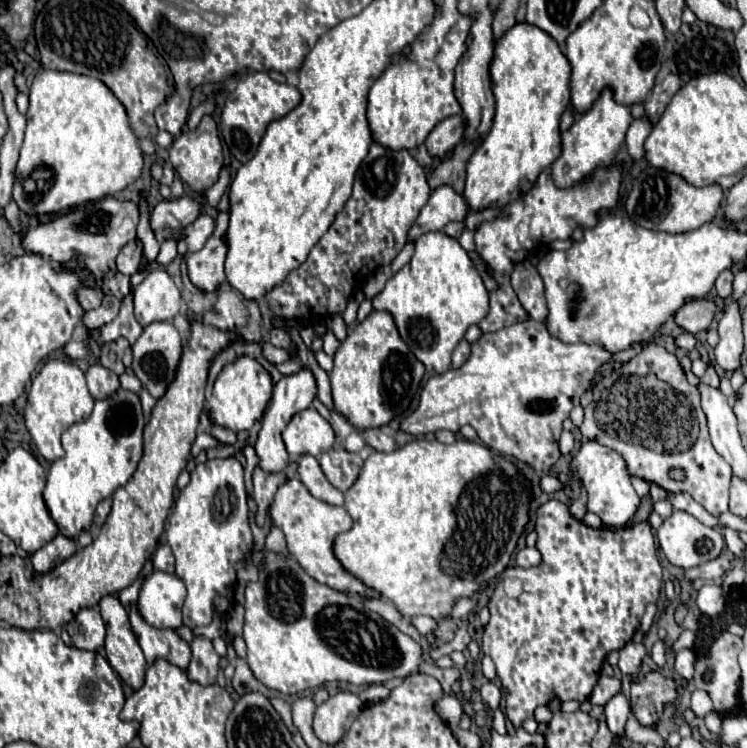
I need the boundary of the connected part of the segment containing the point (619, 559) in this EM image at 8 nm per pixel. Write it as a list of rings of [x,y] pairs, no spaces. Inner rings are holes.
[[[548,501],[544,505],[540,505],[536,509],[536,548],[542,553],[542,563],[530,569],[520,569],[520,567],[508,567],[506,571],[520,571],[520,581],[524,585],[522,593],[518,599],[510,599],[506,597],[504,589],[502,589],[502,581],[494,587],[494,593],[490,597],[490,621],[484,627],[484,639],[482,639],[482,653],[490,655],[492,661],[496,663],[496,671],[498,677],[502,681],[502,689],[506,693],[506,717],[512,721],[512,725],[518,729],[522,727],[522,723],[530,717],[534,717],[534,709],[538,705],[548,705],[548,701],[560,699],[560,701],[586,701],[592,695],[592,689],[600,677],[600,669],[602,663],[606,659],[606,655],[614,649],[622,649],[626,645],[626,641],[632,639],[634,631],[640,625],[640,619],[644,615],[644,609],[648,603],[656,603],[660,597],[660,589],[662,589],[662,567],[658,563],[656,557],[656,545],[654,545],[654,535],[652,535],[652,527],[642,521],[642,523],[634,523],[634,527],[624,527],[624,529],[608,529],[608,527],[600,527],[600,529],[592,529],[588,525],[584,525],[582,521],[578,521],[576,517],[572,517],[572,513],[568,511],[568,507],[560,501]]]

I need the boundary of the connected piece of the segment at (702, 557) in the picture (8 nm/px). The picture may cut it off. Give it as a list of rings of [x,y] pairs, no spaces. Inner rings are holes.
[[[674,511],[672,517],[668,517],[660,529],[658,529],[658,543],[660,549],[664,551],[664,555],[668,557],[668,561],[676,567],[688,569],[688,567],[698,567],[706,561],[712,561],[720,555],[722,547],[724,547],[724,537],[720,531],[702,525],[696,517],[684,513],[684,511]]]

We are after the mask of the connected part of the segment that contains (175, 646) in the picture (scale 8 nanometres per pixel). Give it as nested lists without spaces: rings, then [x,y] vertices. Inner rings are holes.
[[[134,607],[130,609],[130,623],[148,665],[152,665],[156,659],[164,659],[186,671],[190,663],[190,645],[186,641],[178,639],[172,629],[154,629],[136,613]]]

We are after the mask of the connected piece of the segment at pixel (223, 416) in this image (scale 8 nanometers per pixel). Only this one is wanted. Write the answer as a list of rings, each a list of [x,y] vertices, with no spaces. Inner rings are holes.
[[[240,357],[232,365],[226,365],[222,369],[222,373],[218,375],[212,395],[208,399],[208,409],[210,409],[208,421],[212,425],[232,429],[232,431],[250,429],[254,425],[254,421],[262,419],[264,409],[270,401],[270,395],[272,395],[272,379],[270,379],[268,371],[254,359]]]

